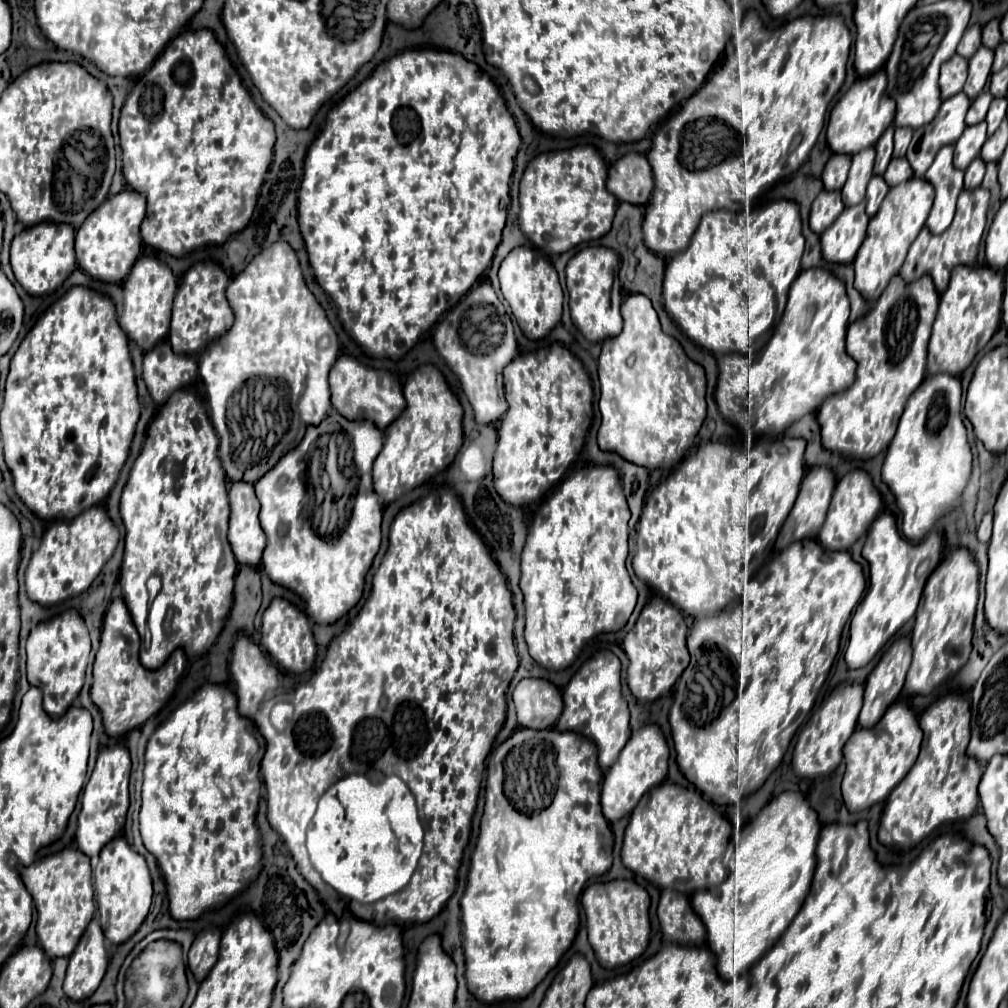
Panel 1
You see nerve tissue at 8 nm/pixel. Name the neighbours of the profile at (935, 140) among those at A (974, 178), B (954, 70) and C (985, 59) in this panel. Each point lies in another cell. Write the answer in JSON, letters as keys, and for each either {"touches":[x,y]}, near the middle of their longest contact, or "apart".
{"A":"apart","B":{"touches":[952,95]},"C":{"touches":[966,95]}}

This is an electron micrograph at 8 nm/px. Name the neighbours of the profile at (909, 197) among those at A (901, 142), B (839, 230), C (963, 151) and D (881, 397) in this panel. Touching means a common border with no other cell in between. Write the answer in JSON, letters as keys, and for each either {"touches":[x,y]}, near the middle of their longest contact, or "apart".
{"A":"apart","B":{"touches":[862,240]},"C":"apart","D":{"touches":[884,288]}}

